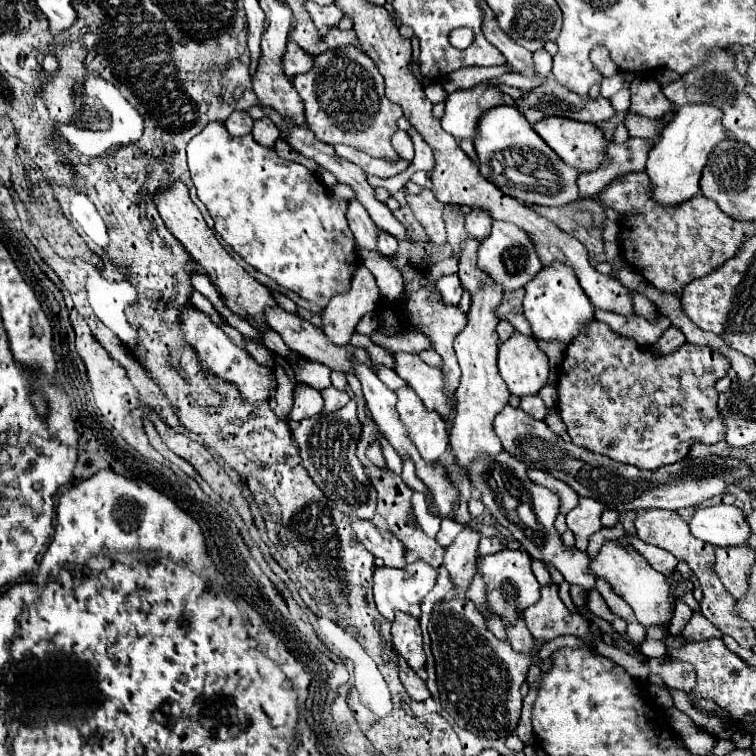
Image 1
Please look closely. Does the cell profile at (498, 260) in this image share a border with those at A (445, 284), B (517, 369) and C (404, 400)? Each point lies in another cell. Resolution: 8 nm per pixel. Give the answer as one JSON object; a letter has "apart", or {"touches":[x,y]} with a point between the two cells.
{"A":"apart","B":"apart","C":"apart"}

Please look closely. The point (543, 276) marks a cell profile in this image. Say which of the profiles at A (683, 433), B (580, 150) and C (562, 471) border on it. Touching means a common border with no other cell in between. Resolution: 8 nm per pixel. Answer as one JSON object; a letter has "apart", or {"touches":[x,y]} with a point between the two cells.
{"A":{"touches":[580,331]},"B":"apart","C":"apart"}

